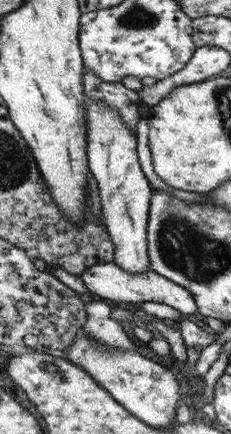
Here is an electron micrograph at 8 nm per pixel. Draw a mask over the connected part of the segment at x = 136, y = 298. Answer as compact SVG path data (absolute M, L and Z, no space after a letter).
M114 262L97 263L87 267L78 277L88 289L88 297L94 297L102 300L116 301L121 304L141 303L143 301L153 301L172 307L181 315L190 315L197 312L192 294L184 287L175 284L173 281L154 273L148 269L133 274L132 272L120 269Z

